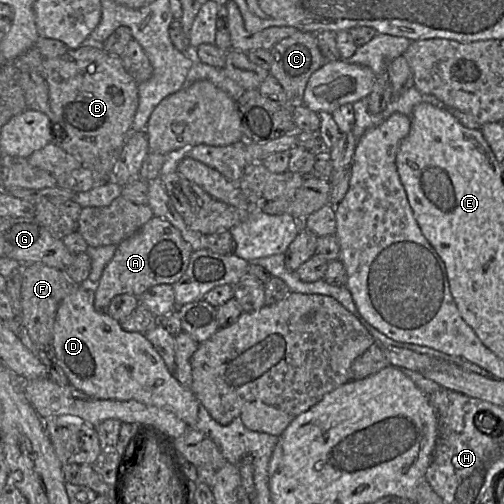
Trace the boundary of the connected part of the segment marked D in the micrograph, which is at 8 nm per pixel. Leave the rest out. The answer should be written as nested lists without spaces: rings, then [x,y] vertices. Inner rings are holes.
[[[88,280],[83,284],[79,284],[79,288],[73,294],[63,299],[57,309],[55,323],[53,327],[52,356],[54,357],[55,362],[64,372],[67,379],[69,380],[70,385],[73,386],[75,389],[84,392],[85,394],[94,398],[111,399],[111,400],[119,400],[119,401],[135,400],[146,405],[155,406],[158,408],[168,410],[174,413],[178,418],[183,420],[190,428],[195,428],[195,425],[198,420],[198,411],[199,411],[200,403],[197,400],[194,393],[192,392],[192,390],[182,386],[178,382],[178,380],[166,367],[162,357],[155,350],[151,342],[145,337],[144,334],[139,332],[127,332],[122,329],[119,321],[113,319],[107,313],[100,313],[95,310],[94,290],[95,290],[95,285],[89,285]]]

